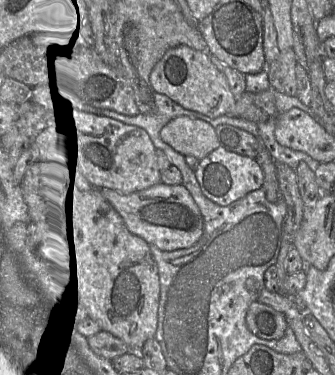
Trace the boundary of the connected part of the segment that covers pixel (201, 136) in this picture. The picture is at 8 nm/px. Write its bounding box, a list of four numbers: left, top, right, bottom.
[160,116,219,160]

